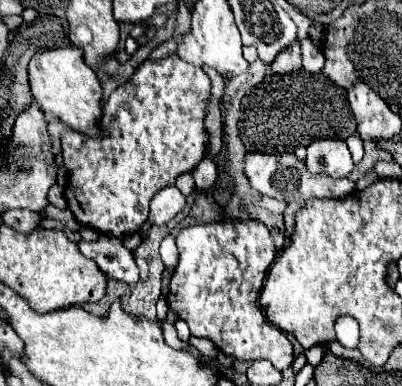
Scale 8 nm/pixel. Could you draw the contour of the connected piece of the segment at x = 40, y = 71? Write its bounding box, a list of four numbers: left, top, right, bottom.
[29,47,101,135]

